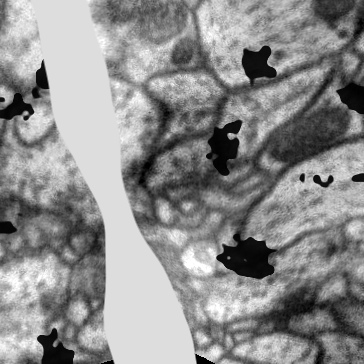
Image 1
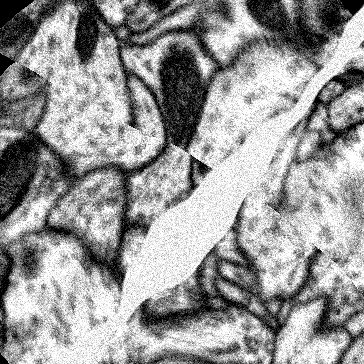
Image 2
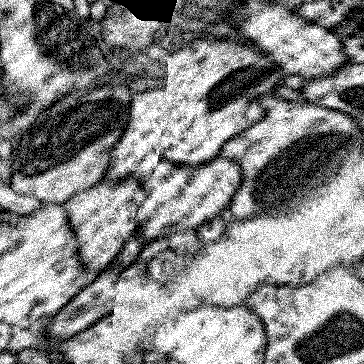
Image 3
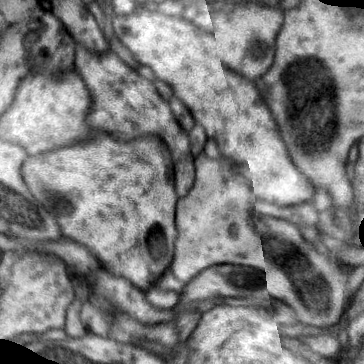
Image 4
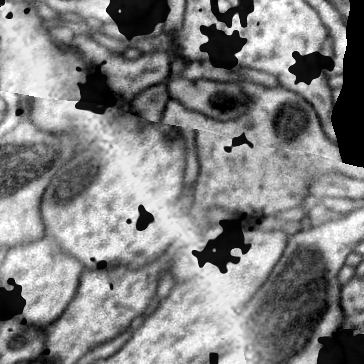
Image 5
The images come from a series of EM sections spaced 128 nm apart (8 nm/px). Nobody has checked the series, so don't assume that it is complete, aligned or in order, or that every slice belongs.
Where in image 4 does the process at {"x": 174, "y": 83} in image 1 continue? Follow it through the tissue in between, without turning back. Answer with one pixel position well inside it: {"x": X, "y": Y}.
{"x": 44, "y": 115}

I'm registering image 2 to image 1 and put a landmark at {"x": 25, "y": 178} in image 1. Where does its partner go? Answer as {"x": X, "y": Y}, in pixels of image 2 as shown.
{"x": 61, "y": 322}

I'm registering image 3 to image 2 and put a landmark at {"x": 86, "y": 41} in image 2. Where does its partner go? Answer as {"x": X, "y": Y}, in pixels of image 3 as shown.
{"x": 257, "y": 76}

